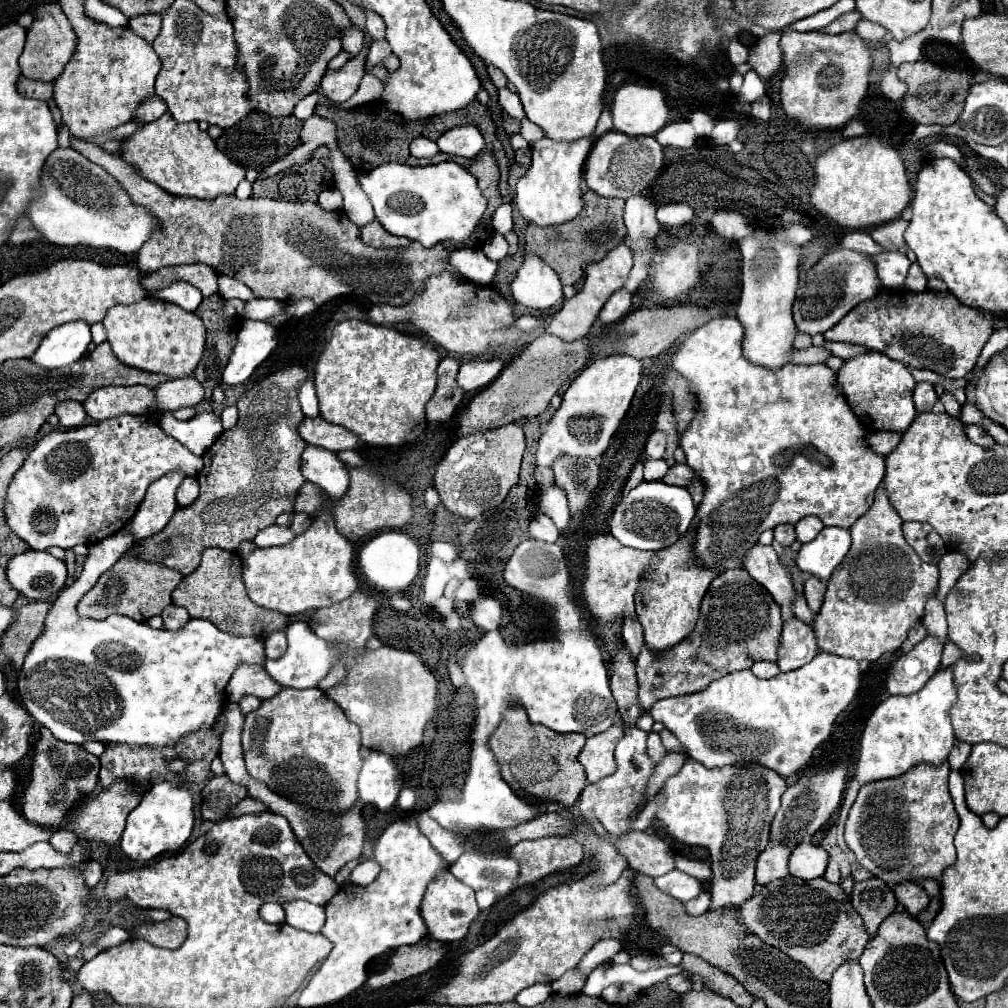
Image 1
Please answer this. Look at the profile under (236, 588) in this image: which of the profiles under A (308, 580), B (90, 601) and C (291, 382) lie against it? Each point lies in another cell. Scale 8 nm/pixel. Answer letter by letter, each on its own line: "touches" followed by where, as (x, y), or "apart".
A: touches (254, 601)
B: touches (174, 589)
C: touches (203, 551)

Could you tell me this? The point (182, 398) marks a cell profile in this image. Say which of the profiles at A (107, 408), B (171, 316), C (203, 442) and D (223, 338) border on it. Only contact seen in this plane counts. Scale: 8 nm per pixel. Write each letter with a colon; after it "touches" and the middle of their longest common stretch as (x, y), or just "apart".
A: touches (155, 399)
B: touches (179, 377)
C: touches (164, 410)
D: touches (198, 381)

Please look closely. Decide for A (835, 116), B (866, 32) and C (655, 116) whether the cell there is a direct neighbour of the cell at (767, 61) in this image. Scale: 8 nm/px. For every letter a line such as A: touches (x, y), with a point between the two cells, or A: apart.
A: touches (780, 49)
B: apart
C: apart

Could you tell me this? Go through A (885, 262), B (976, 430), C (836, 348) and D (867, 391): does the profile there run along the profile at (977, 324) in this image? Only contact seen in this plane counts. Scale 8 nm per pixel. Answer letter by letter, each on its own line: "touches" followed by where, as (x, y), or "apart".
A: touches (892, 287)
B: apart
C: touches (849, 343)
D: touches (890, 358)

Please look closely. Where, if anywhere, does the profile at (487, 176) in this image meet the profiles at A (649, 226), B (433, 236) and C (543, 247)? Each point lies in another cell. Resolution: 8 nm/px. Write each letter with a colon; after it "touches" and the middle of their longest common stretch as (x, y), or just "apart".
A: apart
B: touches (485, 199)
C: apart

